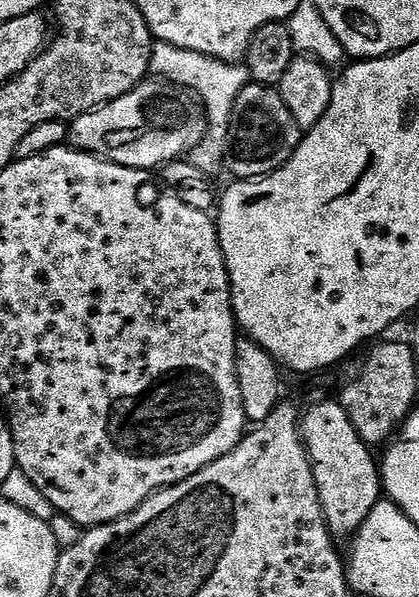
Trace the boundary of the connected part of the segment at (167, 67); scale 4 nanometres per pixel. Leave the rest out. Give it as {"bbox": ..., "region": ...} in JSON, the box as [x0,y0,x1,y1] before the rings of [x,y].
{"bbox":[151,42,250,174],"region":[[[159,42],[152,45],[151,71],[157,77],[163,78],[181,88],[195,94],[204,106],[208,115],[208,134],[204,141],[194,149],[195,167],[205,174],[213,174],[226,160],[226,141],[228,139],[228,123],[234,110],[234,102],[238,94],[250,83],[248,69],[243,63],[227,64],[218,58],[210,58],[206,54],[198,54],[190,50],[182,50],[178,46],[170,46]]]}

